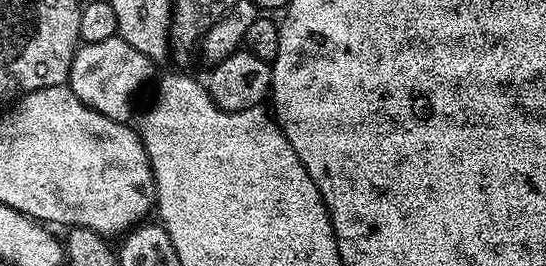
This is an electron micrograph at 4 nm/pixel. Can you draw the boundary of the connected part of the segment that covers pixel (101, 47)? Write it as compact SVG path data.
M115 36L102 39L102 43L81 44L72 60L66 84L86 107L115 121L128 123L133 120L131 117L136 109L136 96L147 83L152 69L154 63L149 57Z

